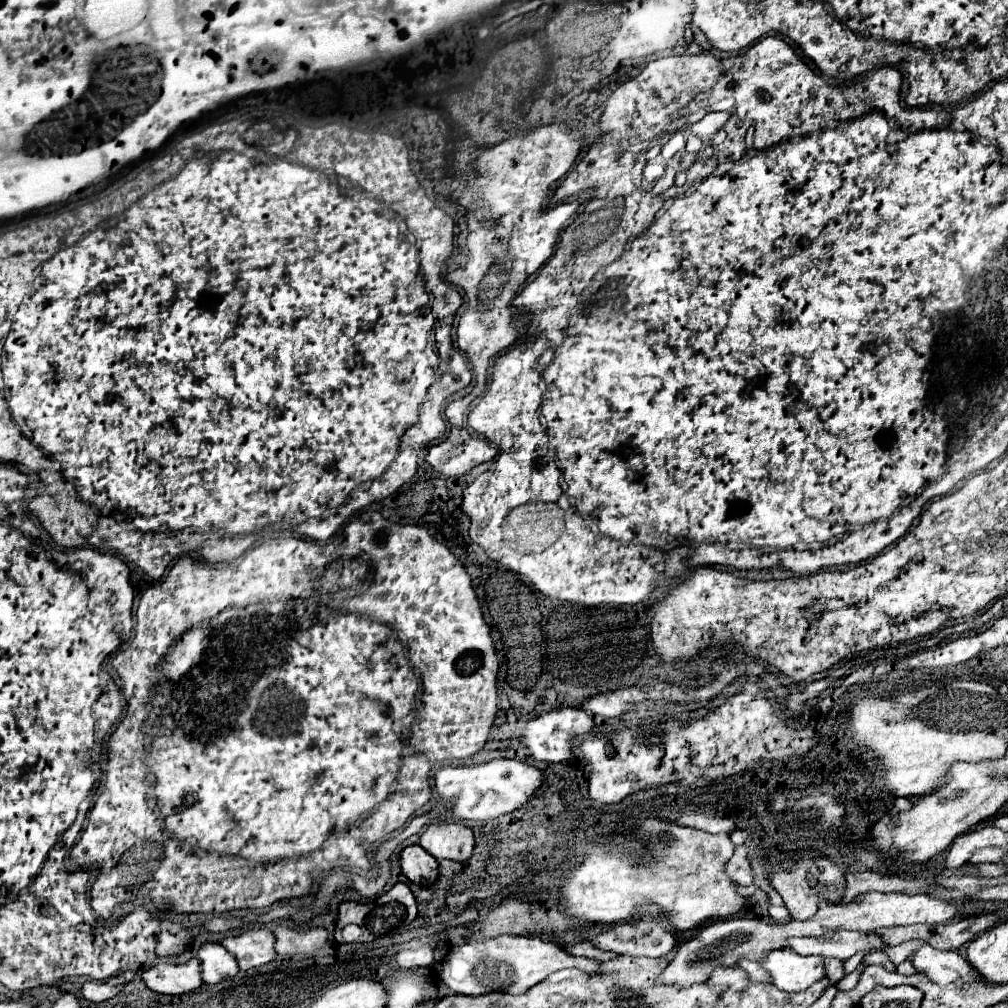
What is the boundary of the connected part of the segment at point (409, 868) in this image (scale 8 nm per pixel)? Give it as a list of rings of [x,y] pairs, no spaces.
[[[410,845],[400,853],[402,873],[416,885],[432,885],[438,879],[438,861],[420,845]]]

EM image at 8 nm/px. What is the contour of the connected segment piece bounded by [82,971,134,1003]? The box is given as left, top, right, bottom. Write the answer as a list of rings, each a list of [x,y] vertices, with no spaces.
[[[126,971],[118,977],[106,979],[106,981],[86,981],[82,985],[82,995],[84,995],[84,999],[94,1001],[94,1003],[108,1001],[108,999],[116,997],[122,991],[122,987],[132,979],[134,979],[134,971]]]

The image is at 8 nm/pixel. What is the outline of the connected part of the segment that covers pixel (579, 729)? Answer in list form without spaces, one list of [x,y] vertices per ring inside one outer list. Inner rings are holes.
[[[566,707],[566,709],[554,709],[550,713],[544,713],[540,717],[526,721],[526,735],[520,739],[520,743],[524,743],[530,749],[530,755],[534,759],[550,761],[550,763],[564,763],[574,757],[572,739],[578,735],[594,733],[594,731],[596,731],[596,723],[590,715],[586,715],[582,709]]]

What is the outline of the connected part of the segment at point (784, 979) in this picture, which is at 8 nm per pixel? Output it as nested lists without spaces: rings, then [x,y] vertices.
[[[790,949],[768,953],[762,967],[772,975],[774,985],[782,991],[802,991],[826,977],[824,957],[804,957]]]

